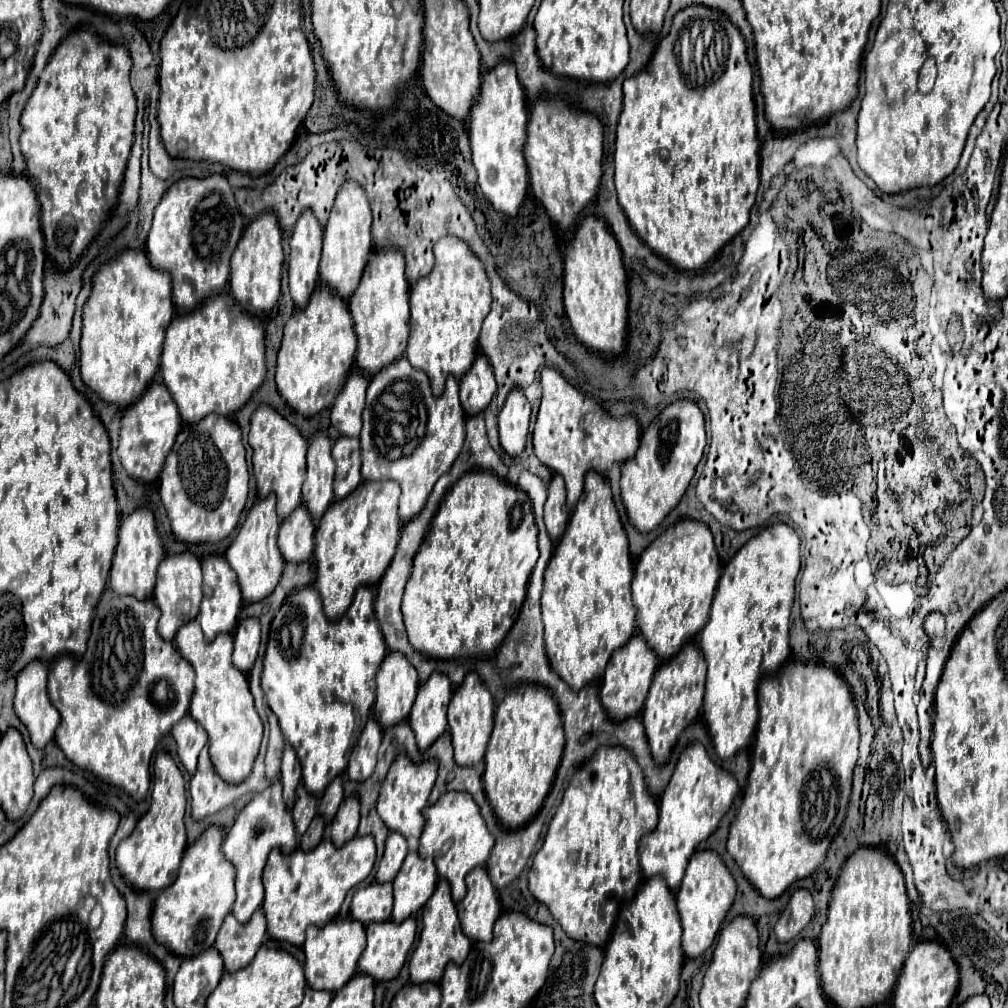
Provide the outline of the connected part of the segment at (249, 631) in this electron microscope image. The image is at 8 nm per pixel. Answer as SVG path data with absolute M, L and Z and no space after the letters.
M244 618L236 632L234 632L234 654L232 654L232 664L248 674L250 668L254 666L254 660L258 656L260 648L260 620L258 618Z

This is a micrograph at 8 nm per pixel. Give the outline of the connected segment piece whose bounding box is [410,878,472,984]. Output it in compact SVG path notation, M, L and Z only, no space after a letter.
M442 878L430 898L430 902L426 902L424 906L424 914L422 914L422 932L420 932L420 940L418 946L410 958L410 982L412 984L424 984L424 982L434 982L438 984L442 978L442 972L446 968L448 962L454 964L462 964L470 952L470 938L466 938L462 934L462 928L458 926L458 916L456 916L456 904L452 902L450 896L450 884Z

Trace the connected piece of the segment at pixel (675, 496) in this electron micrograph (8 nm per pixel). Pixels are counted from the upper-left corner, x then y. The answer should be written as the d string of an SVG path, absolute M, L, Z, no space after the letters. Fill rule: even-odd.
M678 400L666 406L652 420L648 430L644 430L636 456L630 462L622 464L620 480L622 504L632 526L638 532L652 532L676 508L696 472L698 462L702 460L704 446L704 416L702 410L690 400Z

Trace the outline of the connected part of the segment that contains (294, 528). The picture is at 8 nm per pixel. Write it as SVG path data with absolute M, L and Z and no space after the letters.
M304 506L286 518L278 532L278 548L286 562L306 562L314 550L314 522Z

